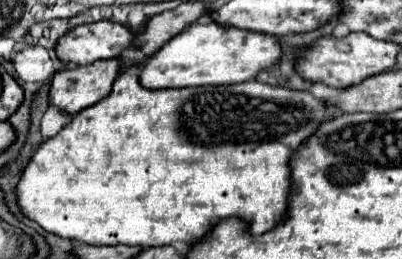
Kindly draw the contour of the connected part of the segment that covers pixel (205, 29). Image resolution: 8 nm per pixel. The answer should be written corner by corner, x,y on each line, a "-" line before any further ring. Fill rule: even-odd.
200,21
172,37
158,53
144,63
140,83
146,89
180,89
198,85
232,85
256,79
262,69
270,69
282,57
278,37
242,31
238,27
218,27
214,21

